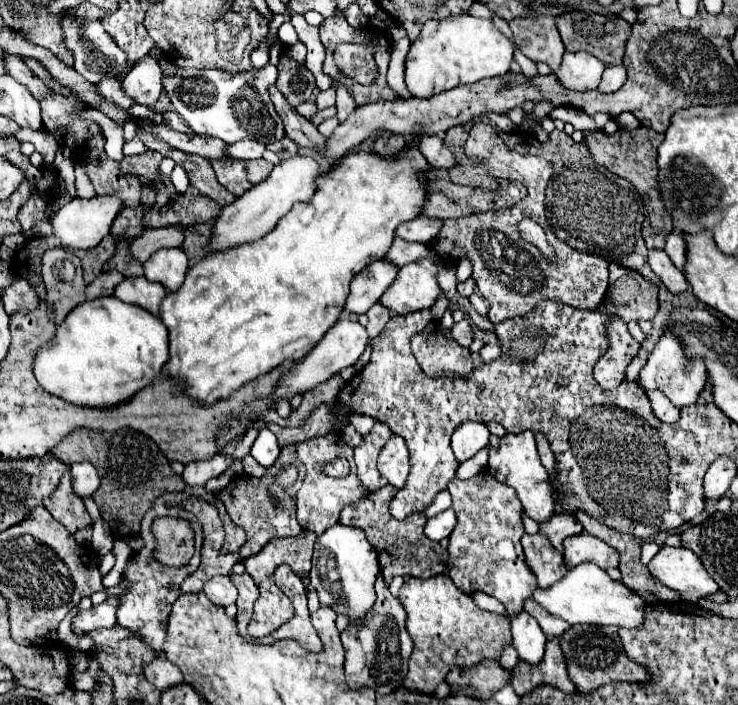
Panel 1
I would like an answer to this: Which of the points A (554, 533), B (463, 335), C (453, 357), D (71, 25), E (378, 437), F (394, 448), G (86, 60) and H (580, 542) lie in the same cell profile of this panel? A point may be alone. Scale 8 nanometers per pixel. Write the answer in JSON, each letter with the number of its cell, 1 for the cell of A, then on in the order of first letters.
{"A":1,"B":2,"C":3,"D":4,"E":5,"F":6,"G":4,"H":7}

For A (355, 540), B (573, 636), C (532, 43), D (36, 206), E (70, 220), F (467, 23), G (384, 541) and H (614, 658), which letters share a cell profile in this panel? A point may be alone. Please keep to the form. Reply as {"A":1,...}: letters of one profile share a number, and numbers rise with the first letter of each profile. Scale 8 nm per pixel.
{"A":1,"B":2,"C":3,"D":4,"E":5,"F":6,"G":7,"H":2}

